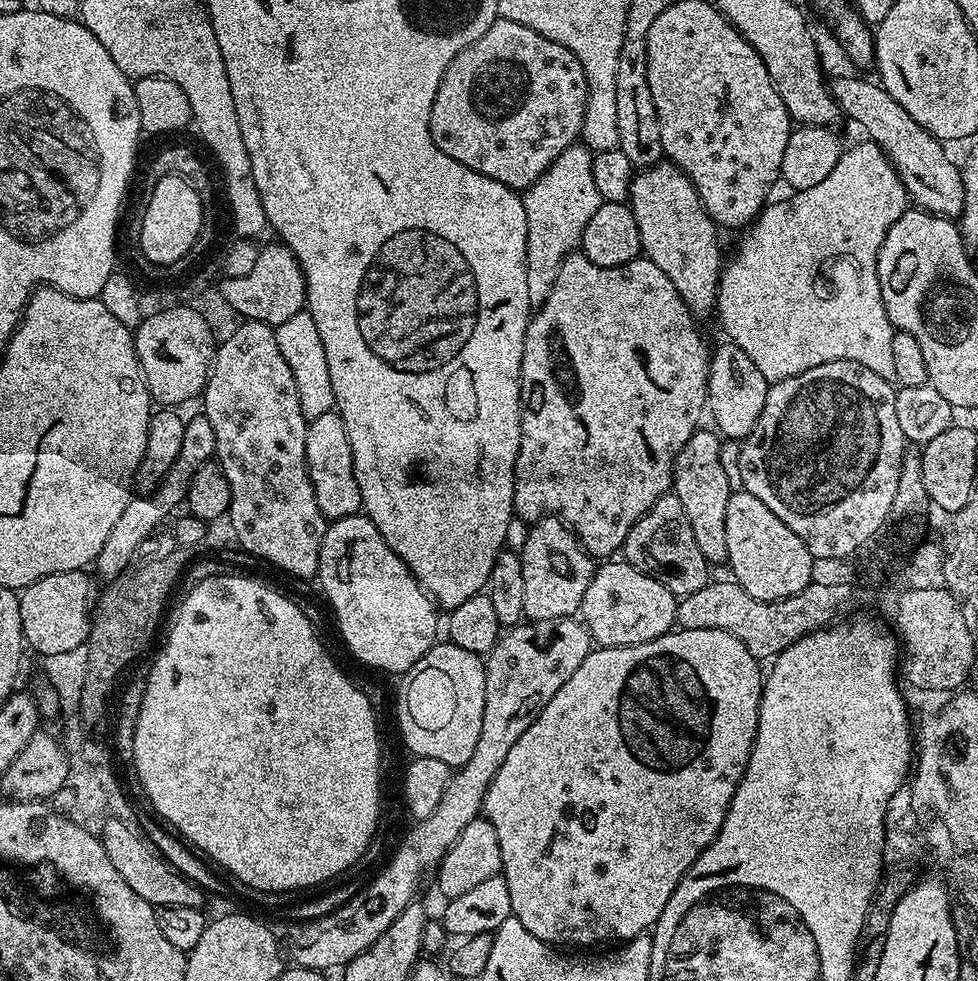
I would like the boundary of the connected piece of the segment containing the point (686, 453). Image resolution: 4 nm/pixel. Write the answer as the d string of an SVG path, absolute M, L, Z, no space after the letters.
M698 430L682 446L682 450L676 455L672 464L672 487L678 502L686 509L686 518L690 518L690 530L694 530L694 539L698 550L702 550L702 558L708 560L709 565L721 566L728 563L728 551L726 550L726 502L730 502L734 489L730 482L726 482L726 470L722 470L722 458L720 457L721 437L715 431Z

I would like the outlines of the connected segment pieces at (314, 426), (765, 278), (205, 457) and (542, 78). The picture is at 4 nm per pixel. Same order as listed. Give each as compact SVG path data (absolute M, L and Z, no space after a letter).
M333 410L308 421L304 464L308 467L308 480L314 486L314 502L318 502L318 510L324 515L325 521L341 520L361 511L352 447L350 438L346 438L346 426L339 412Z
M863 142L845 147L844 152L838 158L838 166L818 182L818 186L810 186L810 190L802 190L792 194L789 200L780 200L777 204L769 203L764 211L756 217L751 225L748 237L744 240L744 245L736 252L736 257L732 261L723 265L720 273L720 292L716 296L715 311L720 312L720 324L724 327L724 332L731 343L736 344L743 352L754 361L754 366L758 366L762 378L770 382L794 378L806 370L814 370L814 366L822 366L826 362L838 362L839 360L849 360L858 362L858 366L866 366L866 370L874 370L878 378L886 378L895 381L894 357L890 351L892 341L893 326L890 318L886 314L886 306L882 302L882 290L878 286L878 252L890 226L902 218L904 212L909 211L910 201L908 191L902 186L898 174L892 168L892 163L886 158L886 154L877 144Z
M202 414L188 416L184 421L182 430L182 447L178 449L178 458L174 458L173 465L162 478L158 487L147 494L133 495L128 501L126 510L122 510L122 515L118 517L118 522L106 538L102 550L94 561L95 575L101 576L104 582L111 582L117 576L124 575L133 567L132 559L136 556L136 551L148 540L148 535L167 518L177 511L176 507L183 505L188 499L190 490L190 478L198 471L198 466L209 463L216 455L216 443L214 442L214 430L210 427L210 418Z
M497 18L482 38L470 42L470 46L462 49L454 62L446 66L430 110L430 134L434 146L438 146L442 154L450 154L454 162L470 166L470 170L511 188L527 190L562 150L580 140L587 97L582 62L578 62L566 46L550 42L550 38L518 26L518 22Z

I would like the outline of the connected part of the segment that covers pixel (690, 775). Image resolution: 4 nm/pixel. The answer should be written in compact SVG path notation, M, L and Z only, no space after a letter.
M680 628L679 630L667 632L665 636L654 638L650 642L642 642L625 648L597 647L588 653L588 657L584 659L582 666L578 666L578 670L574 670L574 674L570 674L566 686L562 686L558 690L558 694L554 694L554 698L550 698L548 705L537 714L532 725L522 734L522 738L518 738L518 742L514 742L514 746L510 746L510 752L506 754L506 760L502 762L502 766L498 766L498 770L488 787L488 792L484 796L482 812L492 823L495 832L498 834L498 846L502 850L500 870L506 878L506 887L510 890L512 915L518 918L518 922L522 922L522 926L526 926L526 930L530 930L530 934L534 934L539 940L547 940L553 946L564 946L560 944L600 944L603 940L627 942L635 936L645 935L655 925L656 920L666 906L666 902L670 902L670 894L674 894L674 890L681 878L686 874L686 870L690 870L690 866L700 857L702 850L706 850L706 846L710 846L710 842L714 842L714 838L720 832L722 822L726 818L726 810L734 798L734 790L738 790L738 786L742 782L742 774L746 770L754 746L754 738L758 730L761 687L761 661L755 660L750 654L750 650L746 650L746 646L742 646L742 642L738 642L738 638L734 638L734 634L722 630L686 630Z

